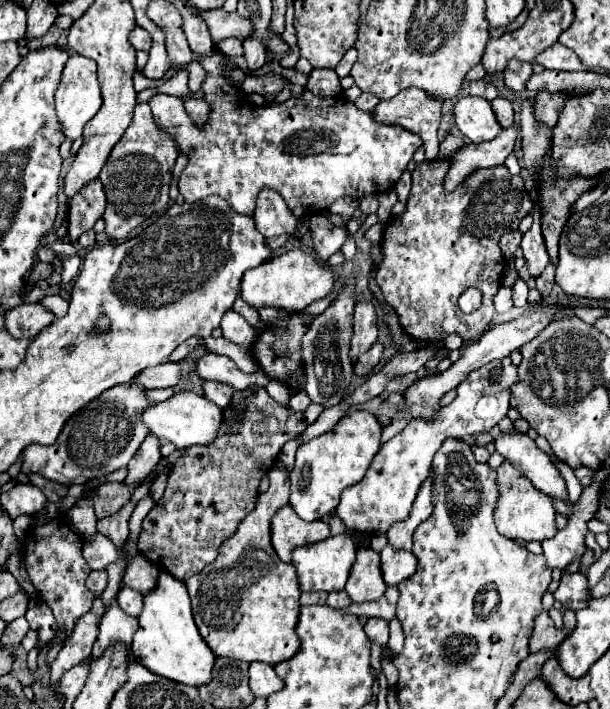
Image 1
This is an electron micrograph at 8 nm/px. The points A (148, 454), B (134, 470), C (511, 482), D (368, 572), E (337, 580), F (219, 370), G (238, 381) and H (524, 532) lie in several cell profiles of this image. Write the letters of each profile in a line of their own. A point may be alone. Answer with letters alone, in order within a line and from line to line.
A B
C H
D
E
F G

